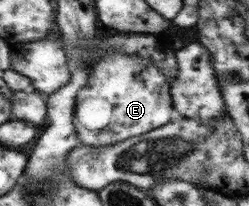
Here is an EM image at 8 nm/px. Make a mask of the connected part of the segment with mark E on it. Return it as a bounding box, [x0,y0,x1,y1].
[73,50,173,146]

